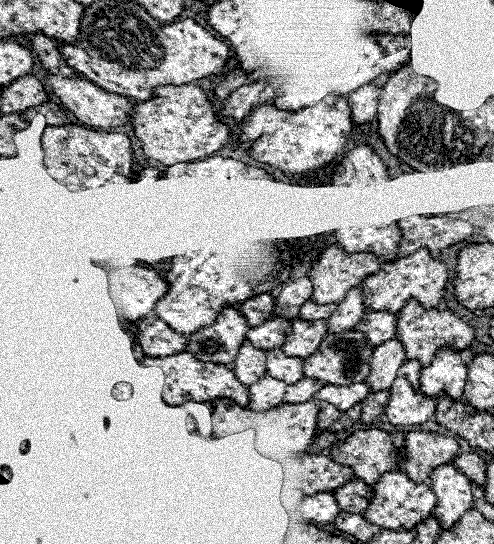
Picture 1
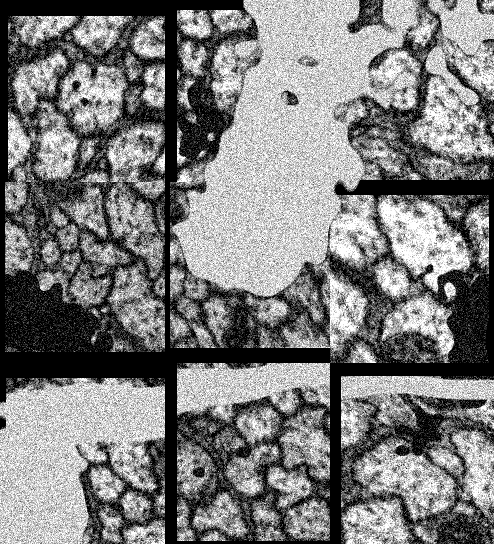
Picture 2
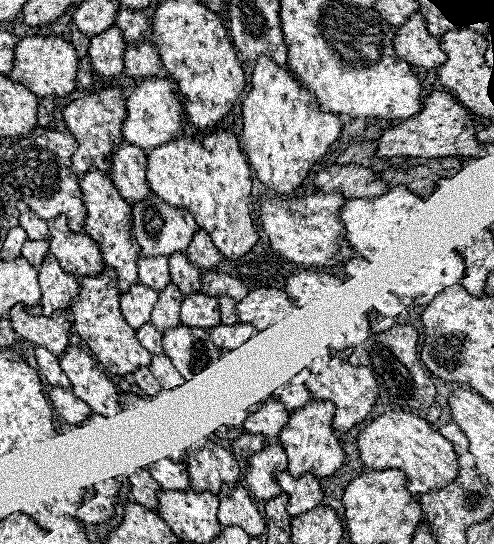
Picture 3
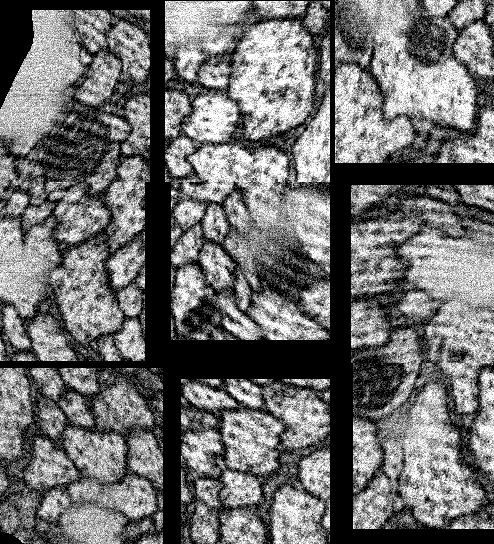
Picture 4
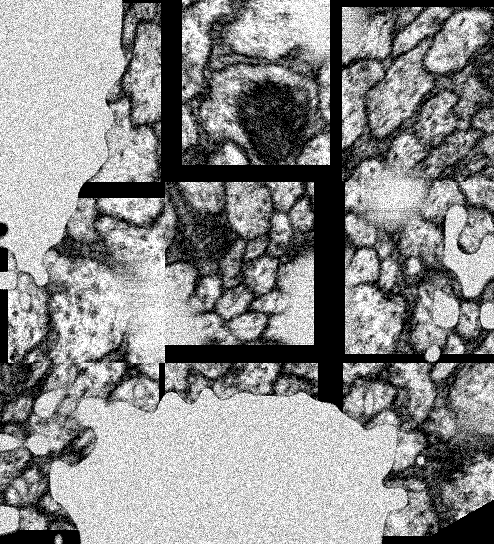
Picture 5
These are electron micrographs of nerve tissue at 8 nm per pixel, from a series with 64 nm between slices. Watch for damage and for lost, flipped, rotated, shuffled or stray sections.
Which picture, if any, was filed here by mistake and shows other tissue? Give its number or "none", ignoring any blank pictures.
none

